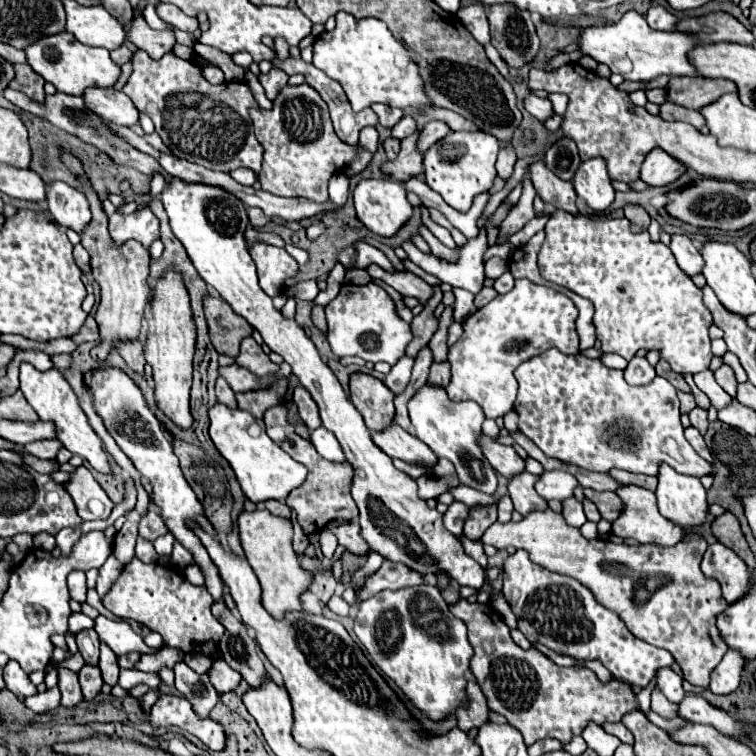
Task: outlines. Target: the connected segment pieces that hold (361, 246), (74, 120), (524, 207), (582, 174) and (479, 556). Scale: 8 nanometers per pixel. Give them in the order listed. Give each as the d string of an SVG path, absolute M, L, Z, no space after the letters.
M356 241L352 247L354 247L354 265L352 265L350 269L346 269L346 271L366 269L370 263L376 263L376 265L392 271L392 265L390 265L388 257L386 257L380 249L372 247L372 245L366 243L366 241Z
M10 87L4 89L4 97L8 101L12 101L14 105L18 105L20 109L30 111L34 115L40 115L40 117L48 119L52 125L56 125L58 129L62 129L62 131L66 131L70 135L76 135L80 141L84 141L88 145L94 145L98 151L106 153L116 165L126 165L126 167L132 167L132 169L136 169L140 173L146 173L146 175L152 175L154 171L162 171L154 157L150 157L150 155L134 149L128 141L122 141L122 137L116 135L108 127L106 119L98 117L96 113L90 113L90 109L86 109L82 97L74 97L74 95L66 95L66 93L54 93L54 95L46 95L46 103L44 105L38 105L38 103L34 103L26 95L22 95L22 93L18 93L18 91L10 89Z
M526 167L526 173L522 177L522 197L510 209L508 217L502 221L498 237L510 237L510 235L514 235L516 231L520 231L534 217L534 209L532 209L534 195L536 195L536 189L534 189L534 185L530 181L530 167Z
M602 157L584 161L578 167L572 183L574 183L576 193L596 213L606 211L610 207L610 203L614 201L614 187L612 187L610 175L608 175L606 161L602 161Z
M462 535L462 545L464 545L464 549L466 549L466 553L472 557L472 559L476 559L484 569L486 569L486 563L488 563L488 555L484 553L484 543L482 541L468 541L464 535Z

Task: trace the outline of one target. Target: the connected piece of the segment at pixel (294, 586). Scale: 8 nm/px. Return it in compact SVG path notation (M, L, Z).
M256 509L254 513L240 513L238 517L240 541L246 553L250 567L254 569L260 585L262 585L262 605L274 619L282 619L286 611L304 611L300 595L308 591L314 581L312 571L306 571L292 549L294 529L290 519L276 517L268 513L268 509Z

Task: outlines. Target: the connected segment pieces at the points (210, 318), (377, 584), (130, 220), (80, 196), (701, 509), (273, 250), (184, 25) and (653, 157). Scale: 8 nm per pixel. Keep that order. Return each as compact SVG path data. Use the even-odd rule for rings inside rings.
M210 295L204 299L204 315L210 327L210 339L218 353L226 353L230 357L238 355L240 341L252 335L252 327L246 319L238 317L226 301L218 295Z
M386 559L376 573L366 575L364 585L356 587L354 593L356 593L358 601L366 601L368 597L374 597L376 593L380 593L384 589L402 589L402 587L410 587L410 585L420 585L420 583L422 583L420 573L408 569L402 563L394 563L394 561Z
M148 205L136 209L130 215L124 215L122 211L112 213L108 229L110 229L110 237L116 243L134 239L144 247L150 247L156 239L160 239L160 221Z
M52 181L46 187L46 207L54 221L62 227L70 227L76 233L82 233L92 217L84 193L64 181Z
M662 463L658 469L656 501L660 513L686 531L696 529L700 523L704 523L708 503L706 489L698 477L682 475L670 465Z
M256 241L250 245L250 255L258 267L260 287L270 297L284 293L286 279L298 273L296 259L282 247L274 247L274 245Z
M160 3L160 5L156 7L156 11L158 11L158 15L160 15L164 21L168 21L170 25L174 25L174 27L178 27L178 29L182 29L182 31L194 33L194 31L198 29L198 19L196 19L196 17L188 17L186 13L182 13L182 11L180 11L178 7L174 7L174 5Z
M652 149L646 161L642 163L640 179L656 187L674 183L682 173L686 173L686 165L682 165L682 161L674 161L674 157L662 153L662 149Z

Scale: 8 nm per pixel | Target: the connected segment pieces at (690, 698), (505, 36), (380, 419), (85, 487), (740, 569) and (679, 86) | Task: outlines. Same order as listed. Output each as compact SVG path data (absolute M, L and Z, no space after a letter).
M686 693L686 697L680 701L678 715L686 717L692 723L710 725L710 727L718 729L720 733L730 735L734 739L742 737L742 733L744 733L742 725L738 725L738 721L734 721L734 717L730 717L730 713L716 709L714 705L704 701L704 697L694 695L694 693Z
M512 5L488 7L492 45L510 67L522 67L538 53L538 35L530 13Z
M352 373L350 401L370 431L382 431L394 423L394 393L380 379L366 373Z
M84 465L76 467L72 473L68 473L68 477L70 479L64 483L64 489L74 499L78 515L84 521L106 519L112 513L114 503Z
M720 541L708 545L702 559L702 573L722 585L722 595L728 603L738 601L750 585L746 563Z
M672 77L668 83L668 99L688 109L702 109L726 93L738 93L734 81L706 77Z

